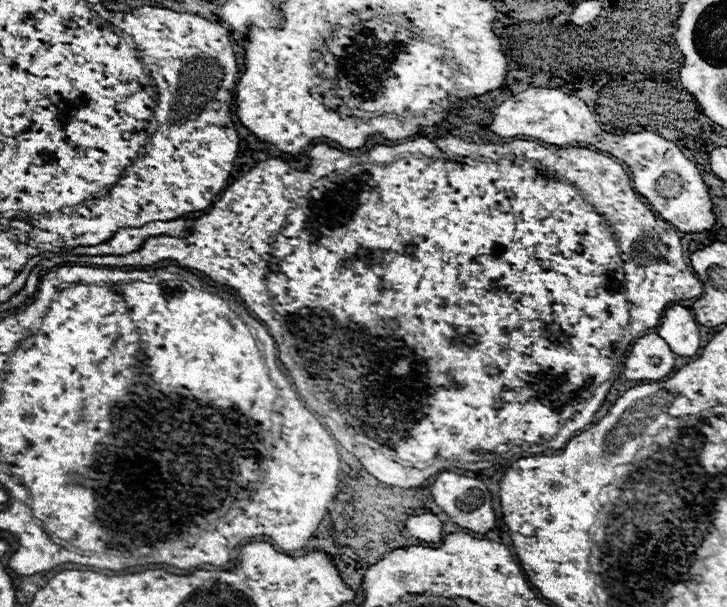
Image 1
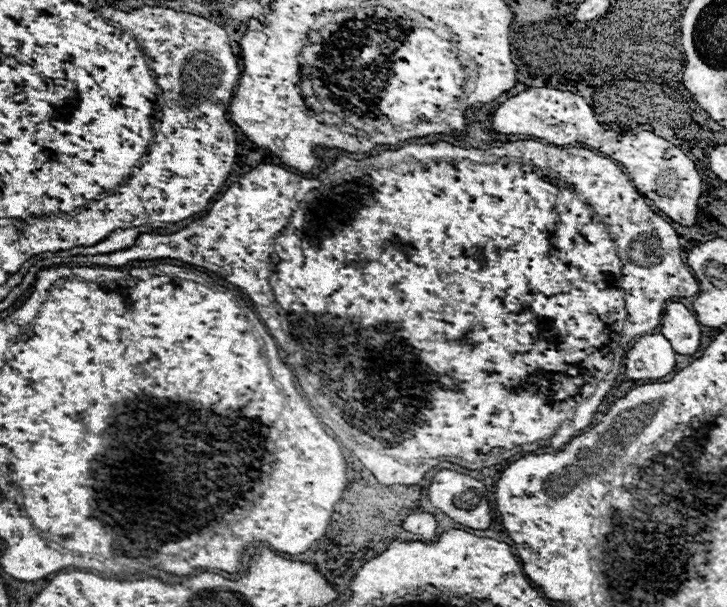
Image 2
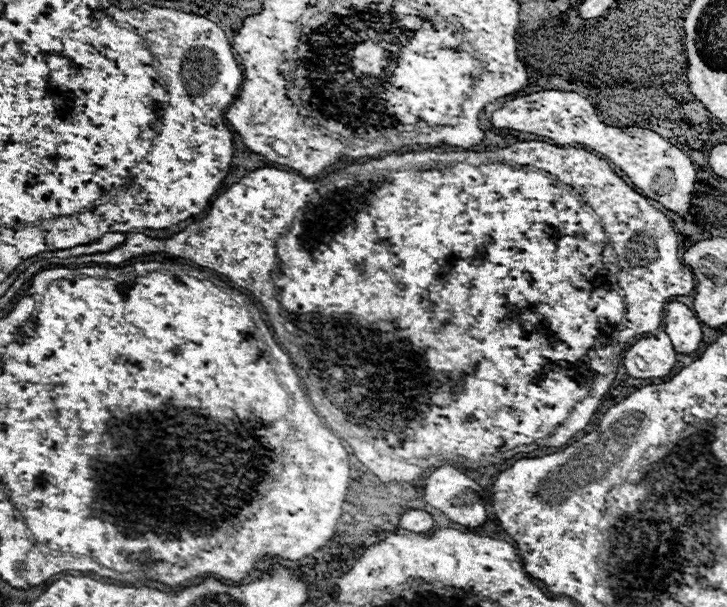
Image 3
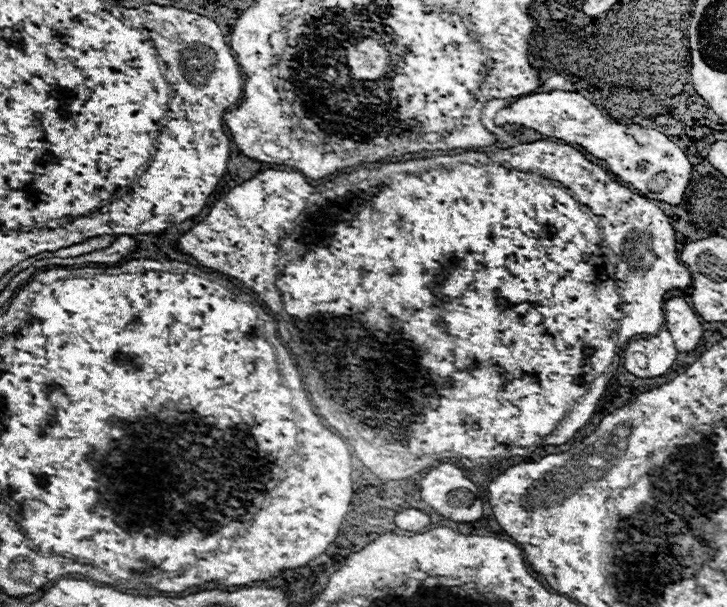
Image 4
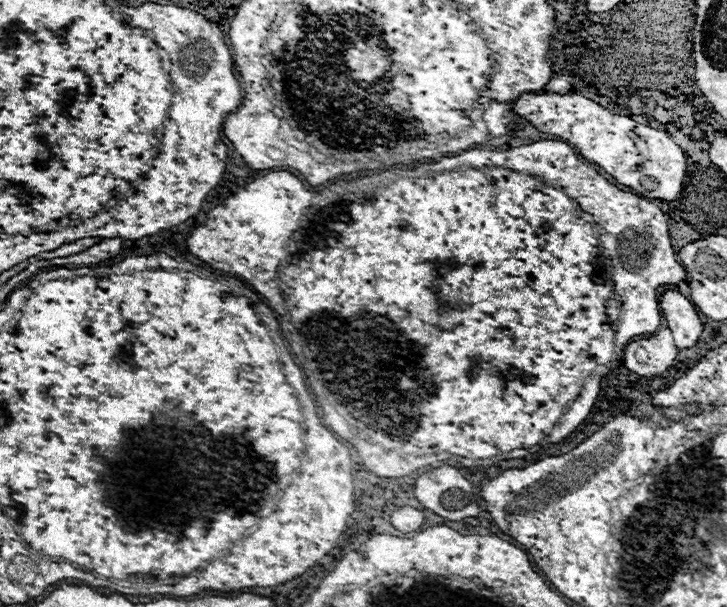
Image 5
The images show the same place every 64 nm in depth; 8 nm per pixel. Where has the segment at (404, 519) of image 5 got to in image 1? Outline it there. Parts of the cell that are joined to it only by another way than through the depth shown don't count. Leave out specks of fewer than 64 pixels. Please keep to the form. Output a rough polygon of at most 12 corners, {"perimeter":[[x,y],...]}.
{"perimeter":[[434,514],[410,516],[406,530],[424,542],[442,540]]}

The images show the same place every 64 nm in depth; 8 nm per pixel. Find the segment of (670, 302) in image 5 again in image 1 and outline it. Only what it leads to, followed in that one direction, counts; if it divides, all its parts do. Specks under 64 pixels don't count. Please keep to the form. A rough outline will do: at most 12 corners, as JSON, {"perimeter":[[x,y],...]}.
{"perimeter":[[670,306],[658,336],[680,356],[700,350],[698,322],[684,306]]}

